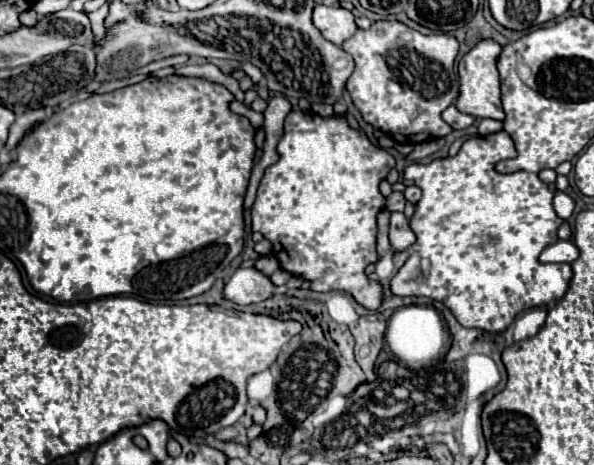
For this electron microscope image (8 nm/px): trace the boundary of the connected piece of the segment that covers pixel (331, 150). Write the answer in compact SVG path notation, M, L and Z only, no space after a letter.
M292 111L284 123L284 135L278 141L278 163L264 171L252 205L252 231L260 231L270 243L278 263L292 275L302 275L312 281L314 291L346 291L360 305L378 309L382 291L378 281L370 281L364 273L366 265L378 259L376 255L376 215L386 199L378 191L378 183L394 167L394 157L354 131L342 117L320 117L314 113Z

